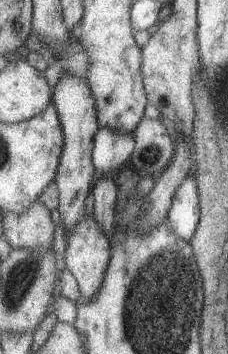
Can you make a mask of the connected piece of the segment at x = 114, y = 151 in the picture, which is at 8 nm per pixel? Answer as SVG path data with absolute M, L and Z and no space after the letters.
M101 127L94 136L92 163L96 169L96 178L102 175L115 175L124 163L131 159L135 148L133 133L116 131Z

